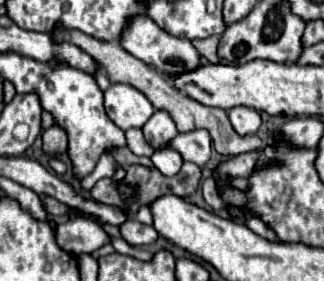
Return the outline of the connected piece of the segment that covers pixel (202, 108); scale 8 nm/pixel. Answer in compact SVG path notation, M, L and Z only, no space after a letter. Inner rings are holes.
M76 29L70 31L70 43L78 45L78 47L84 49L90 57L94 57L94 59L102 65L102 69L106 71L106 75L108 75L108 79L110 79L112 83L128 83L128 85L132 85L134 89L142 91L142 93L148 97L148 101L150 101L156 109L162 109L162 111L170 113L170 117L172 117L172 121L176 123L176 127L178 127L180 133L188 133L188 131L194 131L194 129L206 129L206 131L210 133L210 139L212 139L212 145L214 145L214 151L216 151L216 153L226 155L226 157L234 157L234 155L242 155L242 153L256 151L256 149L260 149L260 147L264 145L258 135L240 137L240 135L232 129L232 125L230 125L230 121L228 121L228 115L224 115L224 109L206 107L206 105L202 105L202 103L198 103L198 101L194 101L194 99L190 99L190 97L186 97L184 93L180 93L178 89L174 89L174 87L170 85L170 81L168 81L164 75L160 75L156 69L148 67L146 63L138 61L138 59L132 57L128 51L124 51L120 43L104 43L104 41L98 41L98 39L90 37L90 35L84 35L82 31L76 31Z

